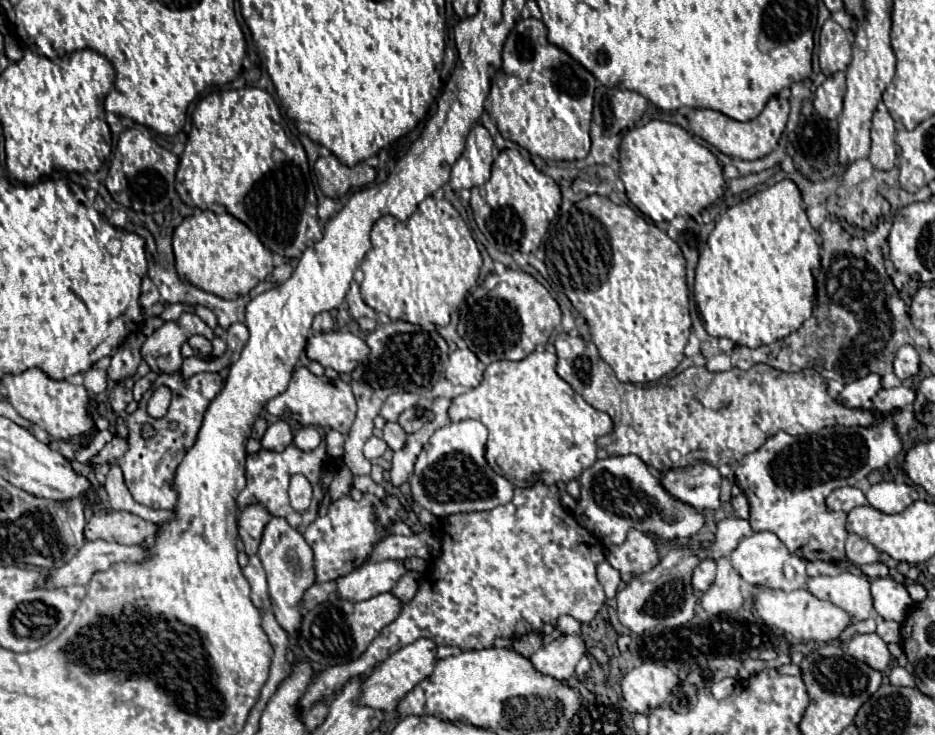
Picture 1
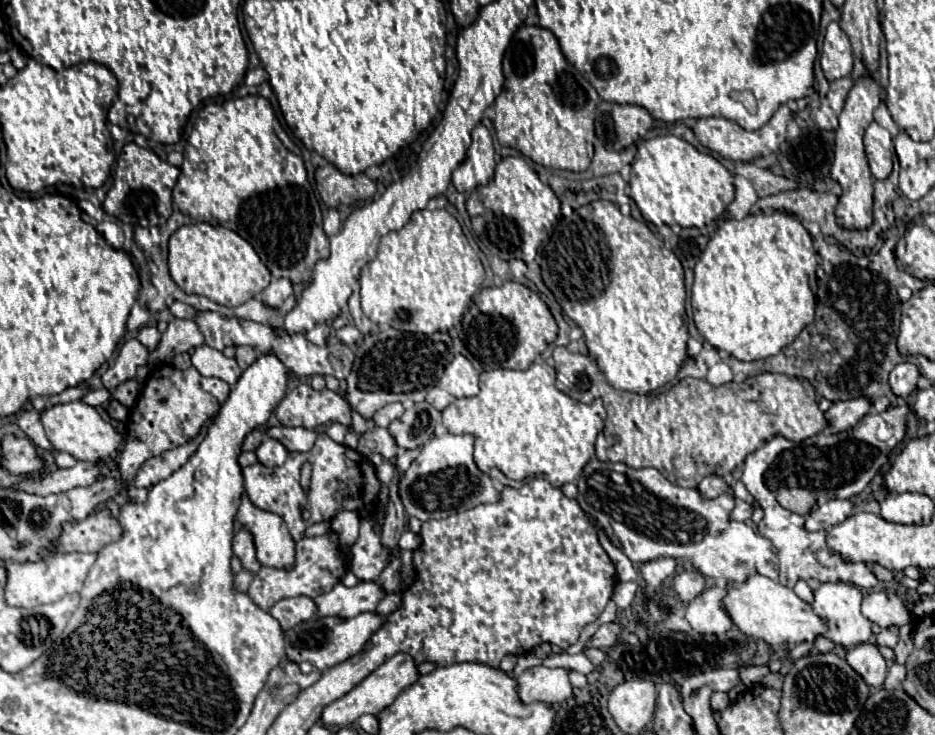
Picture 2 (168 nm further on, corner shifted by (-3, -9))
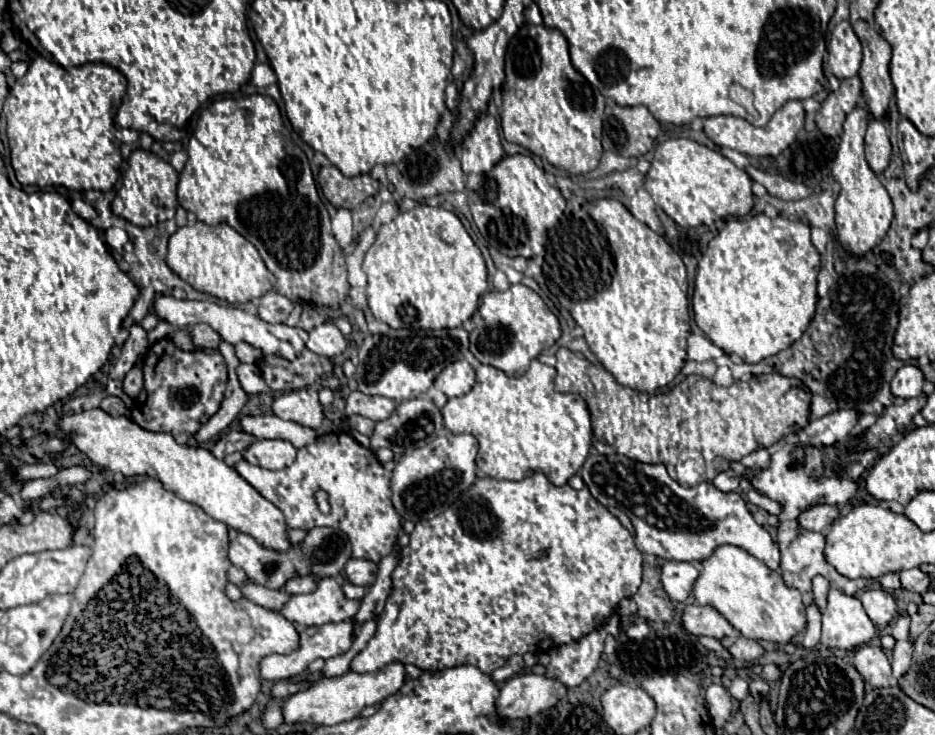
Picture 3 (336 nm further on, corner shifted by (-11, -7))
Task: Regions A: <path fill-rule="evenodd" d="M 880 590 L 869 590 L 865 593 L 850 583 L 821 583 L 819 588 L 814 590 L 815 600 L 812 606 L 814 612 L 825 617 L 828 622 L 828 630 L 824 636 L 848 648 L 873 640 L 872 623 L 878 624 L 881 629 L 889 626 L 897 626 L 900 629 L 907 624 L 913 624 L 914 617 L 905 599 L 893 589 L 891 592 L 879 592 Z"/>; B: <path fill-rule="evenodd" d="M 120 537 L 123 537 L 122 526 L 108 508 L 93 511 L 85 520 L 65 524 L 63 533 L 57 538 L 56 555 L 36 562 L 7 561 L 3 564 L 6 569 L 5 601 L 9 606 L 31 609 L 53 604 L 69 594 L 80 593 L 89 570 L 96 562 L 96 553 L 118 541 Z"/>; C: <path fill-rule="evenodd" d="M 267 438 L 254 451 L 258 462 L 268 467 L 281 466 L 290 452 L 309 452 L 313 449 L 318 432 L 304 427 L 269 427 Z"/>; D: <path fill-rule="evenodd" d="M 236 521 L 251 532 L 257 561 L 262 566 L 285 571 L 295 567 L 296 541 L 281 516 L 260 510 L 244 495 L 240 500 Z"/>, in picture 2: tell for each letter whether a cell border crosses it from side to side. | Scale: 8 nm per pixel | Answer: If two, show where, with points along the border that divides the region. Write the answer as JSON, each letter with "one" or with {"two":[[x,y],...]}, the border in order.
{"A":{"two":[[865,593],[861,600],[860,611],[872,622]]},"B":{"two":[[58,553],[71,551],[95,553]]},"C":{"two":[[267,437],[274,437],[289,452]]},"D":"one"}

